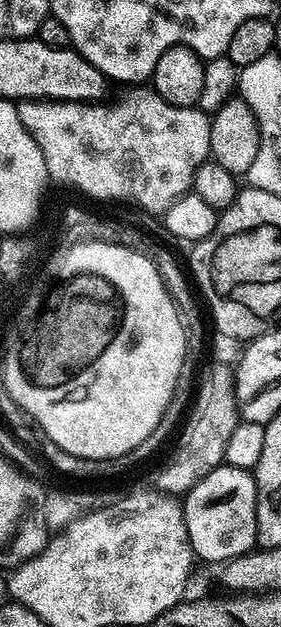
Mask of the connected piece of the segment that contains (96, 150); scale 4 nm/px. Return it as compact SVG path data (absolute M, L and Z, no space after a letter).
M134 86L123 92L126 93L115 104L106 104L107 102L77 104L71 100L24 100L18 104L20 122L24 122L28 134L32 134L32 138L36 138L36 146L40 146L40 150L44 154L44 162L48 162L51 181L58 183L59 180L62 184L71 184L72 187L79 188L84 195L95 196L98 200L127 200L128 203L135 204L136 207L143 208L146 212L162 214L165 213L168 206L172 206L174 200L191 191L199 166L208 160L210 155L210 116L197 106L193 108L172 106L168 102L164 102L164 98L160 98L160 94L150 86Z

